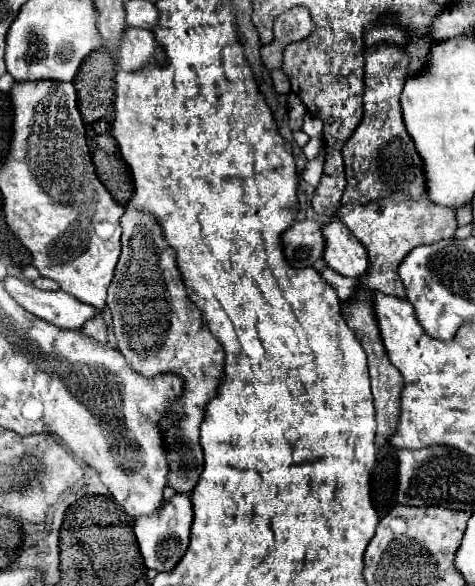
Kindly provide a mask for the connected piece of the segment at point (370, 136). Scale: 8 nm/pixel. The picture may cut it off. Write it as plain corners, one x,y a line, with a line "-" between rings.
376,44
370,50
374,52
364,52
364,118
342,148
348,186
342,194
338,218
364,244
370,258
370,270
360,278
360,290
374,288
382,294
404,298
404,286
398,278
398,266
404,256
420,244
452,238
458,222
456,210
442,208
426,196
422,158
418,158
402,120
400,94
406,82
406,52
390,44

